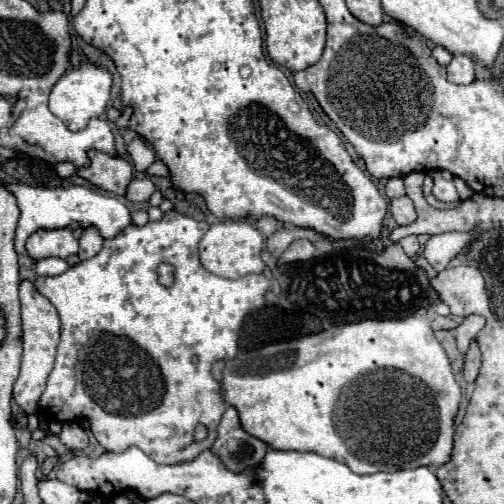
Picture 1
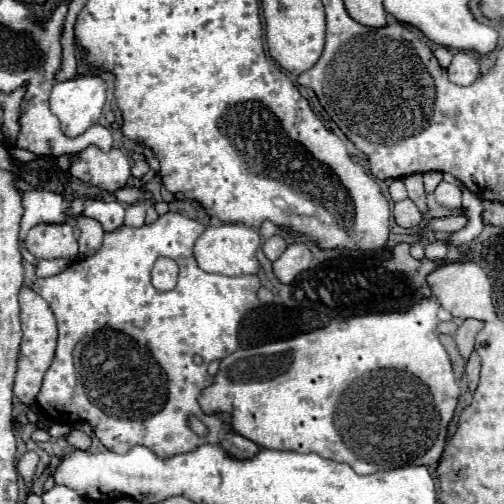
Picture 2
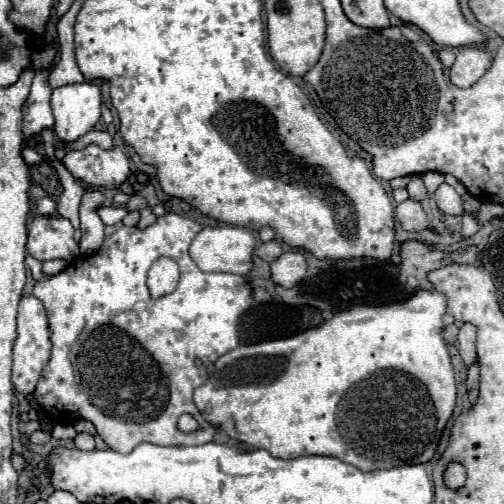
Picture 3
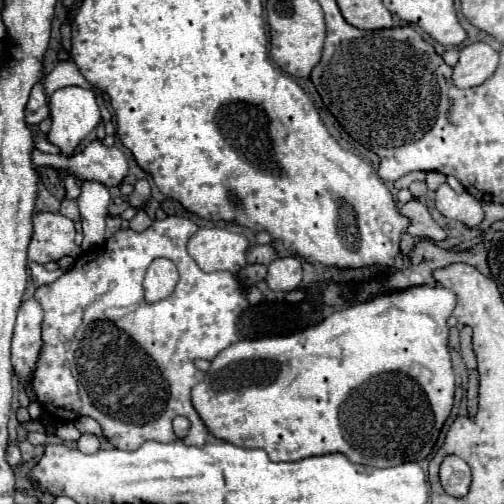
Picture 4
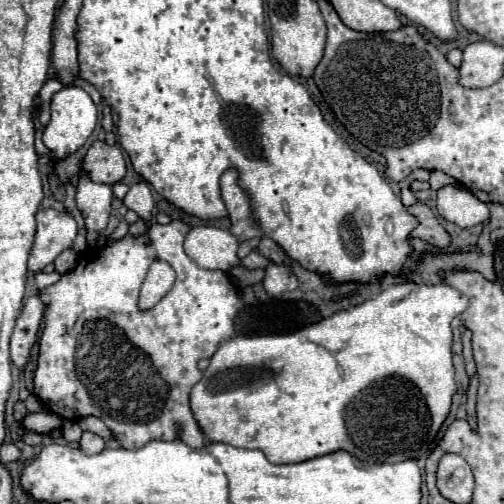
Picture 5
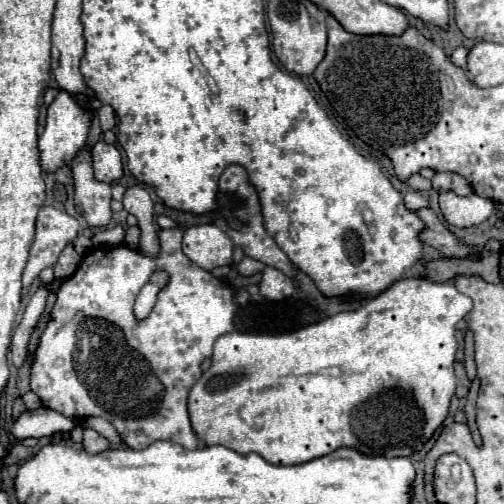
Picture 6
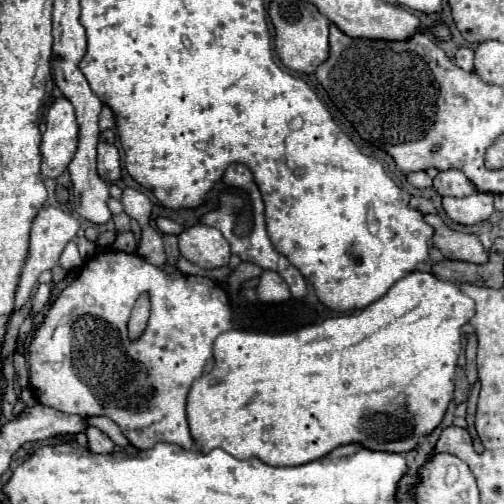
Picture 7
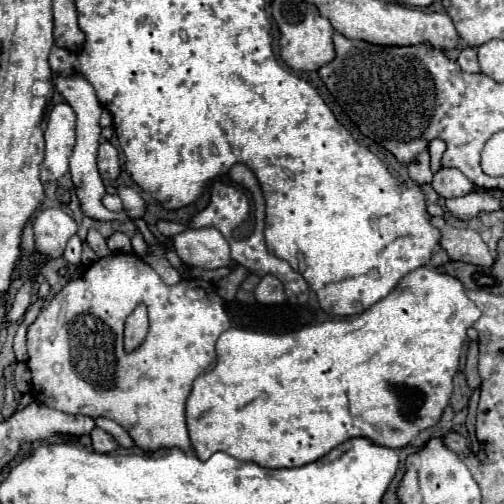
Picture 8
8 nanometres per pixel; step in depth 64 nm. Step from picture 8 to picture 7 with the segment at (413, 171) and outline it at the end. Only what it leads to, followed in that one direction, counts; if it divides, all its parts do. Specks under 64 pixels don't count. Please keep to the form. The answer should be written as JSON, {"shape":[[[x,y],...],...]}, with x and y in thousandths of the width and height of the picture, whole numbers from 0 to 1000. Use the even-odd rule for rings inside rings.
{"shape":[[[817,341],[817,345],[810,345],[810,361],[813,361],[813,369],[821,369],[821,373],[829,373],[829,377],[837,377],[837,373],[853,373],[857,369],[857,357],[849,353],[849,345],[845,341]]]}

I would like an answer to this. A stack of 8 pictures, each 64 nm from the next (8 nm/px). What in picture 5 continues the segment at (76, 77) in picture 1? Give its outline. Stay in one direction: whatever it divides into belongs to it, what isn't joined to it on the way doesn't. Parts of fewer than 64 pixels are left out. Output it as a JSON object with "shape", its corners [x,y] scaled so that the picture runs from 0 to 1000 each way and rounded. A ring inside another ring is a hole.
{"shape":[[[131,171],[119,183],[111,183],[103,190],[103,238],[87,258],[87,286],[99,294],[99,310],[111,317],[131,313],[135,306],[151,302],[159,290],[167,290],[167,282],[175,278],[175,270],[183,266],[190,242],[194,242],[194,214],[183,202],[183,194],[175,190],[175,183],[167,183],[155,171]]]}

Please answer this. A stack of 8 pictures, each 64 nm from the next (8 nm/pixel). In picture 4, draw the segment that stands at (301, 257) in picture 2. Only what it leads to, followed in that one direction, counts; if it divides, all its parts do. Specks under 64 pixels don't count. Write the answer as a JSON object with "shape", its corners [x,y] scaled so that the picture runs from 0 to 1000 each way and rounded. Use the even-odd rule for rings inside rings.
{"shape":[[[563,508],[532,528],[528,560],[548,579],[567,579],[599,560],[599,516],[591,508]]]}

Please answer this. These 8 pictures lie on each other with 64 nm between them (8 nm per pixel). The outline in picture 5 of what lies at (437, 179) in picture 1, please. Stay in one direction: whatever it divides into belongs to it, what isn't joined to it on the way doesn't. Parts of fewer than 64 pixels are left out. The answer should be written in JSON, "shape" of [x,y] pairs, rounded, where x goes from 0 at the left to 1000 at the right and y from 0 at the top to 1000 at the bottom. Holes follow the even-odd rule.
{"shape":[[[877,369],[869,377],[865,413],[881,437],[901,440],[913,452],[937,452],[968,437],[968,409],[937,381],[905,377],[901,369]]]}

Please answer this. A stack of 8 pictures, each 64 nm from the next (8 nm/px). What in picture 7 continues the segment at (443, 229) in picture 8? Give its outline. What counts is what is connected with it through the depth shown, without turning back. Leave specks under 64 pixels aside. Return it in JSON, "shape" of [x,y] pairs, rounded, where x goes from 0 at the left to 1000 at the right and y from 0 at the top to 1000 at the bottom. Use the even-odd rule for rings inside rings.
{"shape":[[[841,425],[841,437],[861,452],[857,484],[893,516],[925,516],[940,524],[968,520],[968,504],[956,492],[948,468],[893,456],[869,425]]]}

